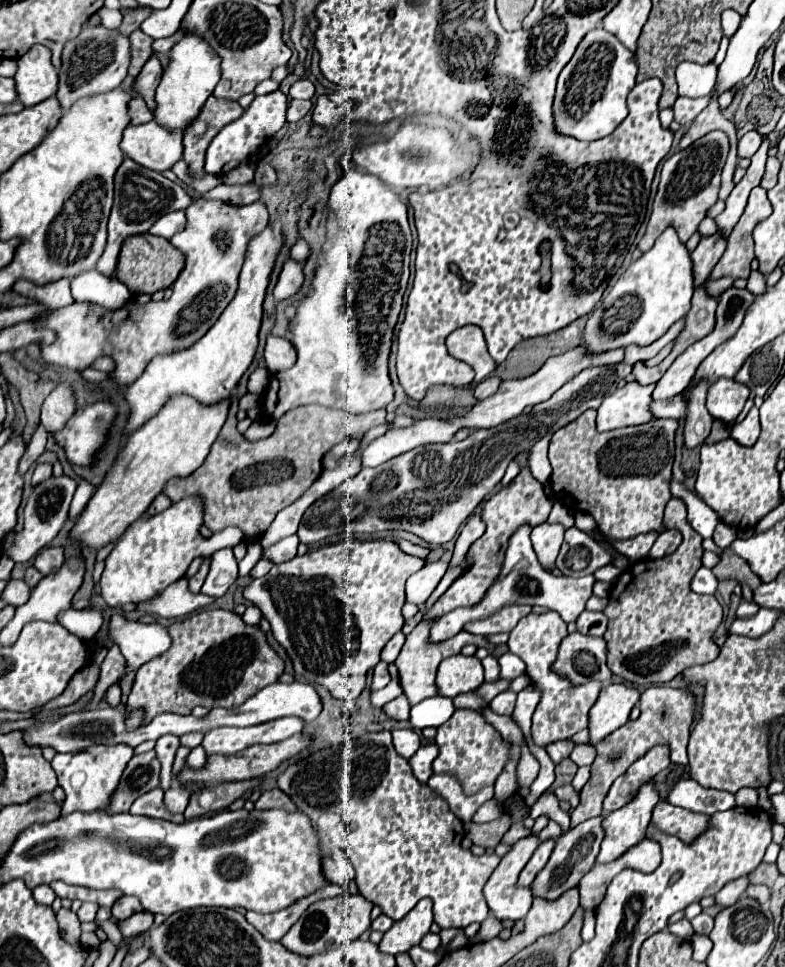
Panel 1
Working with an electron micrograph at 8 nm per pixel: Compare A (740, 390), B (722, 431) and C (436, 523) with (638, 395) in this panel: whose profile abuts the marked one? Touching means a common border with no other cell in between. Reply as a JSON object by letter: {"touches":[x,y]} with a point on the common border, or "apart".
{"A":"apart","B":"apart","C":{"touches":[605,397]}}

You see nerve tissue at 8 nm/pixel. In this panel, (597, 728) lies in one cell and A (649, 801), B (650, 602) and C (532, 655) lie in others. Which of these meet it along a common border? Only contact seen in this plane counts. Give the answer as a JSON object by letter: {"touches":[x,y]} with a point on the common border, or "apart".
{"A":"apart","B":{"touches":[627,683]},"C":{"touches":[593,705]}}

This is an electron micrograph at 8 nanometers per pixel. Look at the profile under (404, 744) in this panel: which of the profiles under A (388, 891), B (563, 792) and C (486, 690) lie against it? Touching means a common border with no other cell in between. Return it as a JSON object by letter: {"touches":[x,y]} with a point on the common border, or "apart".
{"A":{"touches":[395,749]},"B":"apart","C":"apart"}

